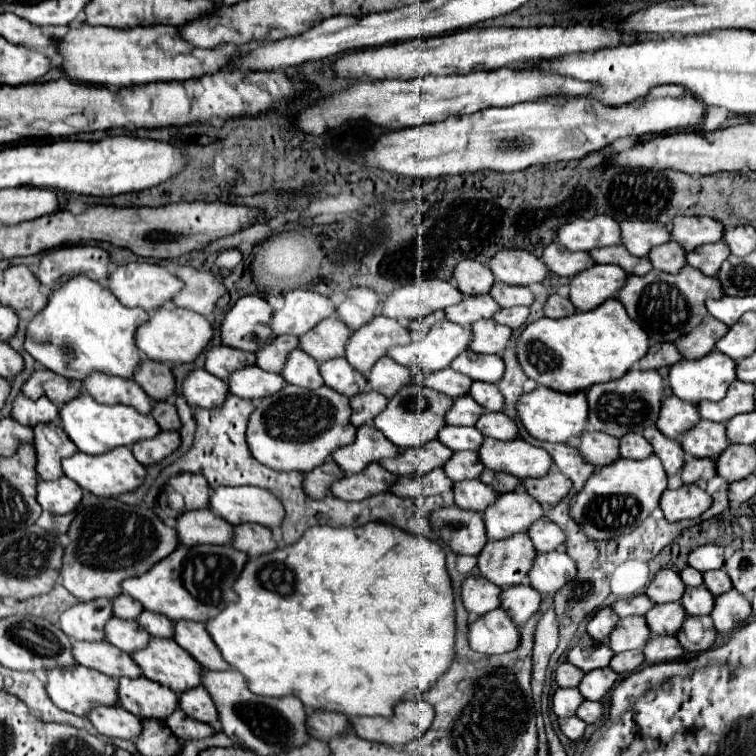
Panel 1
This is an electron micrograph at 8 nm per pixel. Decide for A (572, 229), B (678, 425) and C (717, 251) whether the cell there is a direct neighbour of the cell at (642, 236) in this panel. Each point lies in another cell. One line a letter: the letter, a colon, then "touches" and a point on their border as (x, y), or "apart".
A: touches (619, 232)
B: apart
C: apart

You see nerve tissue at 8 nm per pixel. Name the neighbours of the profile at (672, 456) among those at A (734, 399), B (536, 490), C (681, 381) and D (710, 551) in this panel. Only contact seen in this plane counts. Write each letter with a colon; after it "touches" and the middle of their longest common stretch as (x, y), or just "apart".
A: apart
B: apart
C: apart
D: apart

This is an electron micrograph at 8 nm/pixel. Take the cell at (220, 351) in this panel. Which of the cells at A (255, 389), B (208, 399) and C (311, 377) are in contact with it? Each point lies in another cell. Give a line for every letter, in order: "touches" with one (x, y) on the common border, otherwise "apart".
A: touches (239, 368)
B: touches (213, 374)
C: apart

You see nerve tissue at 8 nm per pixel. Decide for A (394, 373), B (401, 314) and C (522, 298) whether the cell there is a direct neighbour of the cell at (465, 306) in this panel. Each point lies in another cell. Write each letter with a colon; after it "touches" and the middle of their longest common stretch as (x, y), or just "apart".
A: apart
B: touches (454, 304)
C: touches (494, 300)

